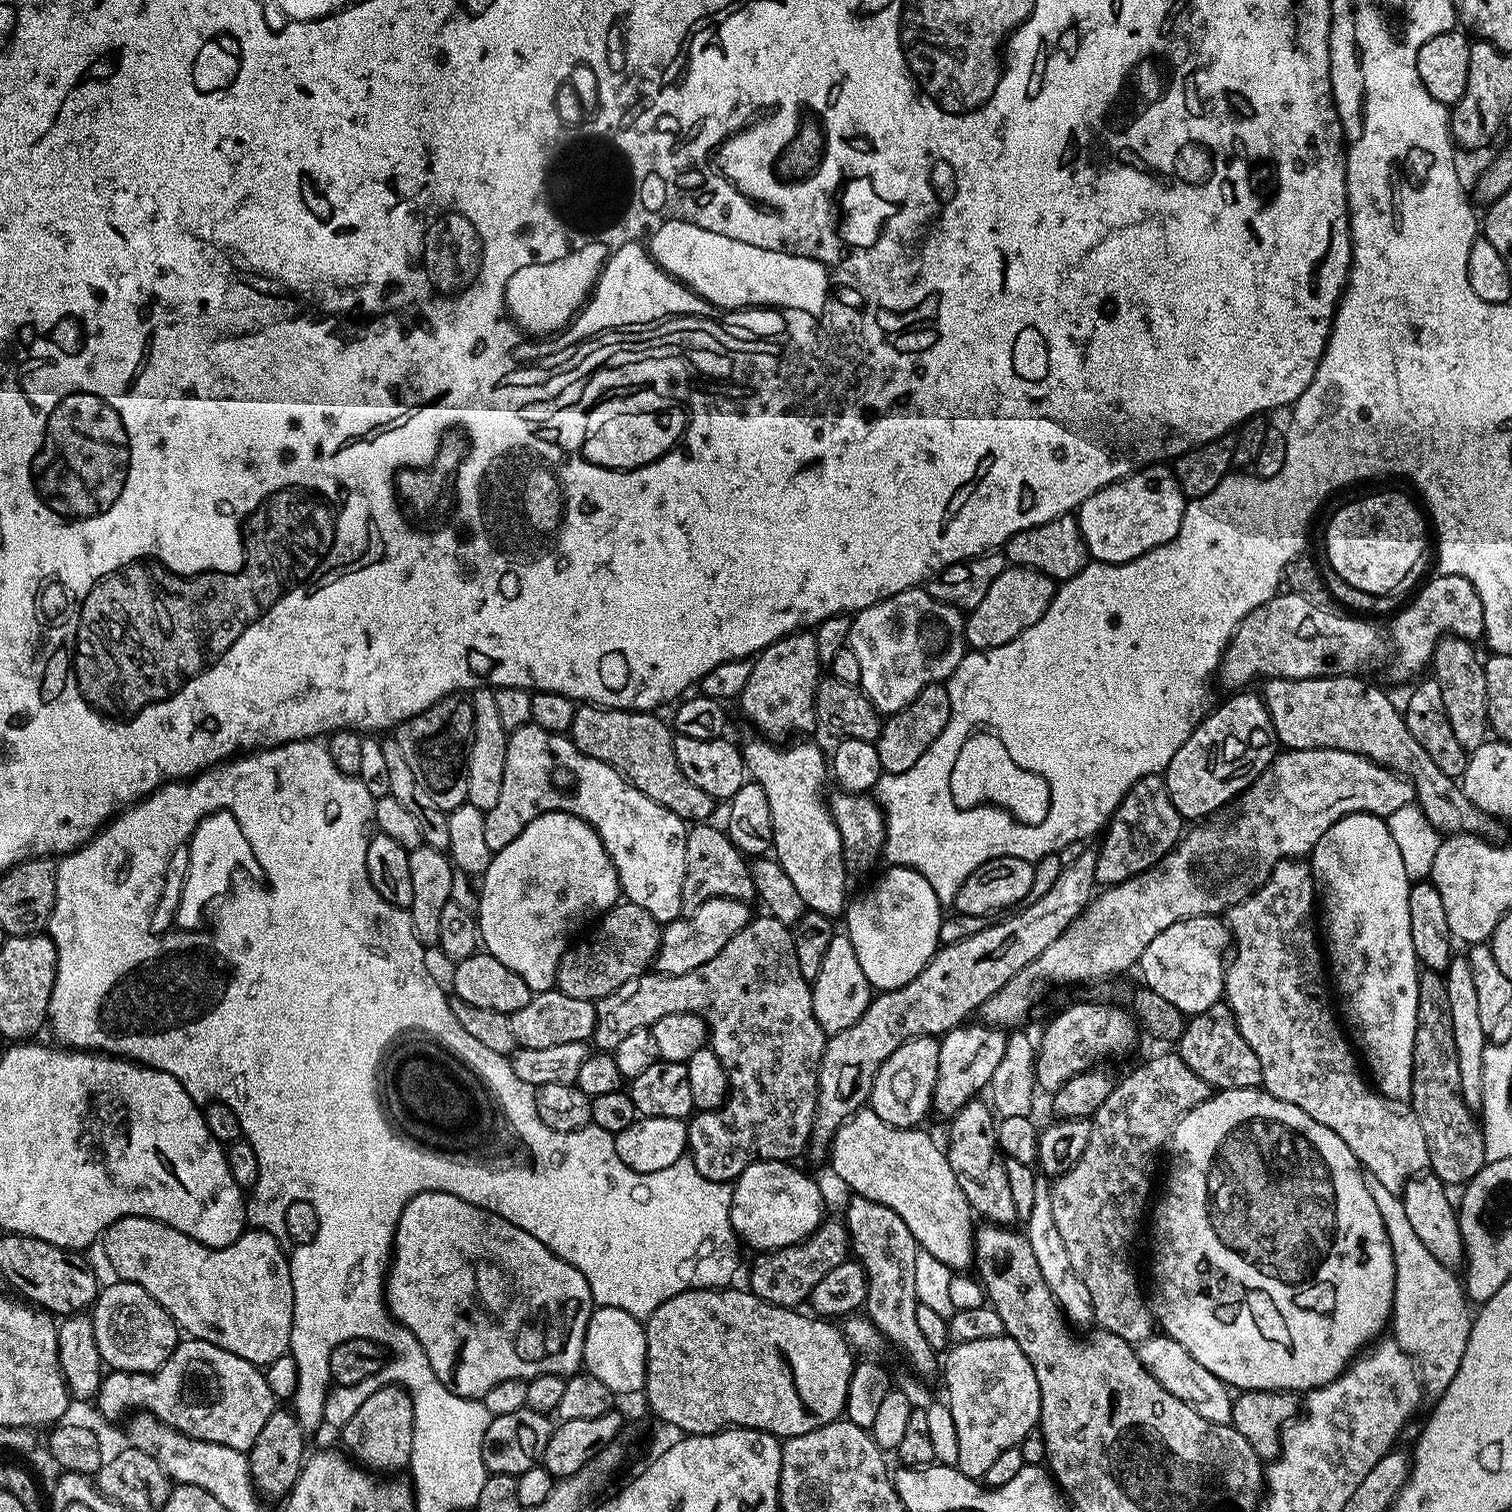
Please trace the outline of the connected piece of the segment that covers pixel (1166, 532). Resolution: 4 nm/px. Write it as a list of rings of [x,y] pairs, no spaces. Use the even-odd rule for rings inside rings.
[[[1164,462],[1138,468],[1123,480],[1106,485],[1102,490],[1090,494],[1090,498],[1086,498],[1078,509],[1080,533],[1088,547],[1089,557],[1097,564],[1125,564],[1150,550],[1163,548],[1170,538],[1174,538],[1174,534],[1178,534],[1178,526],[1182,526],[1185,503],[1186,497],[1180,489],[1175,471]]]

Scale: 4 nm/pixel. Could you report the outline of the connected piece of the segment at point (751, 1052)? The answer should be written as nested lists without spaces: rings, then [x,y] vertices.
[[[760,914],[757,920],[756,917],[749,919],[745,928],[738,930],[738,934],[734,934],[734,938],[730,938],[730,942],[726,942],[726,946],[722,946],[722,950],[718,950],[718,954],[714,954],[714,958],[710,958],[710,962],[677,976],[668,976],[665,972],[649,970],[643,976],[630,978],[630,982],[622,982],[622,986],[618,986],[618,990],[606,994],[606,998],[595,1001],[595,1006],[596,1025],[591,1043],[596,1044],[595,1047],[601,1052],[615,1053],[618,1042],[624,1041],[626,1034],[634,1034],[634,1030],[642,1030],[643,1028],[651,1029],[652,1024],[658,1022],[658,1018],[666,1018],[666,1014],[698,1014],[708,1023],[710,1047],[714,1054],[718,1054],[718,1062],[722,1062],[728,1075],[728,1099],[725,1100],[721,1108],[715,1108],[712,1112],[696,1112],[687,1121],[688,1147],[686,1152],[694,1162],[698,1174],[702,1174],[702,1178],[732,1182],[742,1174],[742,1170],[746,1170],[746,1166],[759,1160],[787,1160],[792,1162],[797,1159],[795,1156],[800,1156],[803,1152],[805,1155],[812,1138],[812,1120],[816,1117],[818,1074],[820,1073],[820,1063],[826,1043],[826,1033],[822,1030],[822,1026],[818,1026],[818,1022],[814,1018],[812,989],[809,980],[802,978],[802,970],[798,970],[798,958],[794,958],[794,942],[792,941],[792,929],[789,925],[778,922],[770,915]]]

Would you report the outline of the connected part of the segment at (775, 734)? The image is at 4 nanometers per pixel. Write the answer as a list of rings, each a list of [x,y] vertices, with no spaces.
[[[808,630],[792,632],[778,642],[766,646],[752,660],[746,690],[742,690],[738,697],[740,712],[760,731],[757,733],[761,737],[773,742],[799,737],[796,736],[799,732],[808,732],[812,727],[817,727],[816,686],[821,676],[822,665],[818,658],[815,635]]]

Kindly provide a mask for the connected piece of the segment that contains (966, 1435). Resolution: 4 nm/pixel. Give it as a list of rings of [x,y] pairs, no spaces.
[[[1007,1334],[998,1338],[984,1338],[975,1342],[953,1345],[942,1362],[942,1376],[948,1397],[946,1403],[954,1419],[958,1435],[958,1462],[956,1467],[970,1479],[979,1481],[990,1470],[991,1463],[1003,1450],[1017,1447],[1026,1434],[1035,1431],[1041,1414],[1041,1390],[1034,1368],[1022,1348]]]

